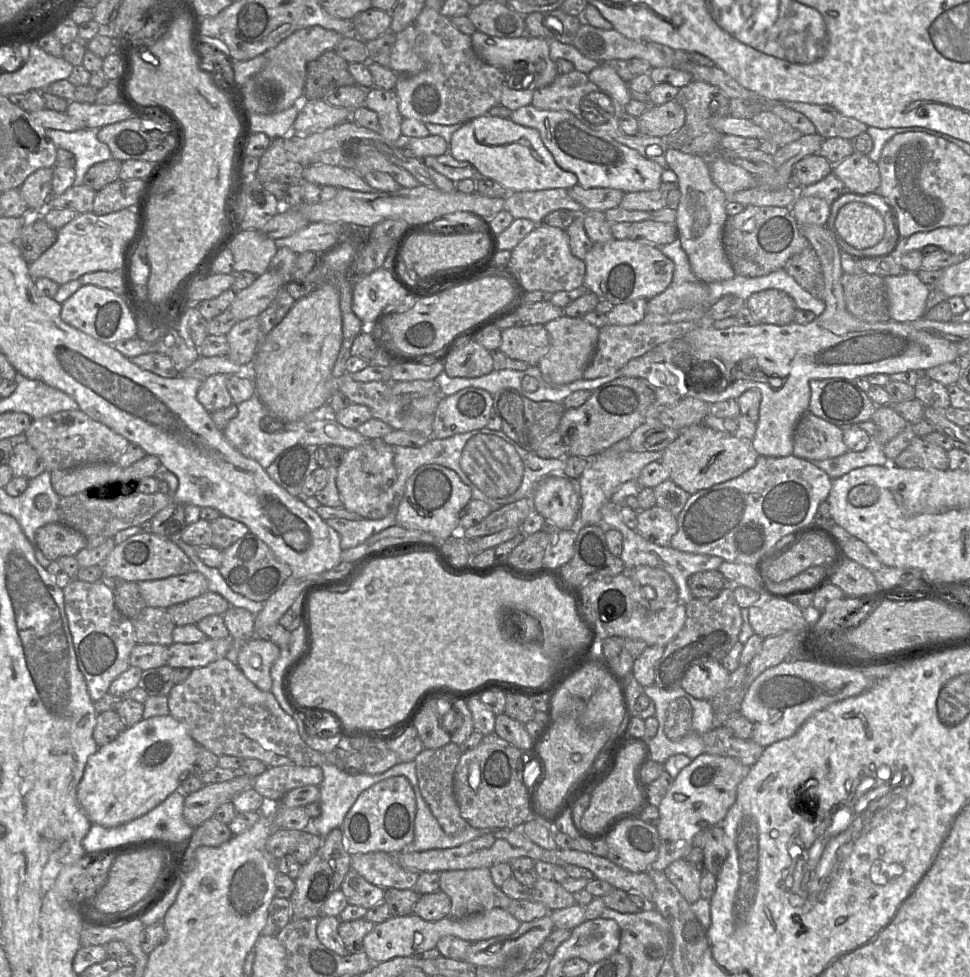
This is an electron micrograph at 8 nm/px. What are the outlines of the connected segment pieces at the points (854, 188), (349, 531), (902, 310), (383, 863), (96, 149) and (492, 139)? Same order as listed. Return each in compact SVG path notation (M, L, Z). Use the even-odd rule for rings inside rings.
M853 153L835 164L833 172L843 182L846 191L851 193L877 192L881 184L878 164L867 155Z
M395 511L389 512L381 519L347 520L344 518L333 518L325 520L325 522L339 533L342 550L360 545L373 534L387 527L397 525Z
M905 271L901 275L883 278L892 320L912 322L925 317L931 288L921 281L917 272Z
M368 852L351 855L351 870L383 890L413 889L420 873L403 869L397 862L397 854Z
M46 129L47 137L57 149L62 148L74 154L75 186L83 185L84 176L92 165L113 159L109 147L97 138L97 130L81 129L66 132Z
M485 114L464 123L453 133L448 152L456 160L472 164L482 176L498 182L508 192L569 189L578 184L574 173L557 165L536 129L517 124L509 118Z

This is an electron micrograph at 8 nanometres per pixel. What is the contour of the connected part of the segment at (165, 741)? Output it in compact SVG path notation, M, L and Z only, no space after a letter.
M172 715L142 719L89 757L77 786L78 803L92 824L105 827L119 826L143 816L177 791L192 774L197 748L198 744L186 728Z

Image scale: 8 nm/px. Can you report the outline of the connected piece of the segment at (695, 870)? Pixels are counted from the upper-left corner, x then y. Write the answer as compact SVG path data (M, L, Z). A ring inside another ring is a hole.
M680 859L671 863L665 870L665 874L689 903L695 903L702 898L700 893L701 866Z

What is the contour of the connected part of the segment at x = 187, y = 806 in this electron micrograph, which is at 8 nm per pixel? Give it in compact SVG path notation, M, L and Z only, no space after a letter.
M239 773L229 781L207 784L186 795L183 808L185 821L193 828L200 826L214 817L215 811L222 804L232 802L238 794L253 788L254 778Z

